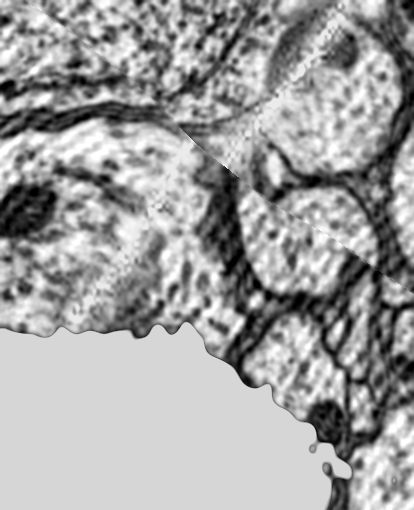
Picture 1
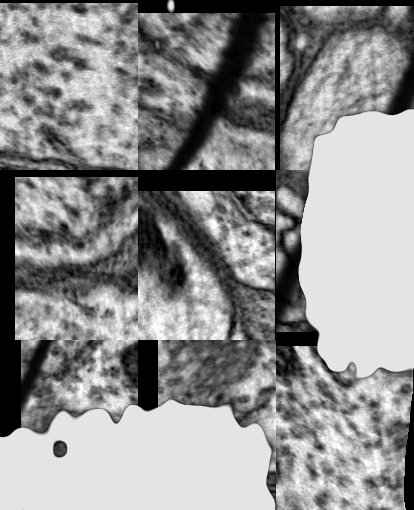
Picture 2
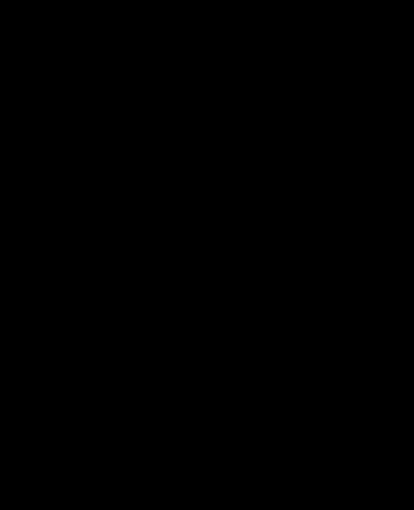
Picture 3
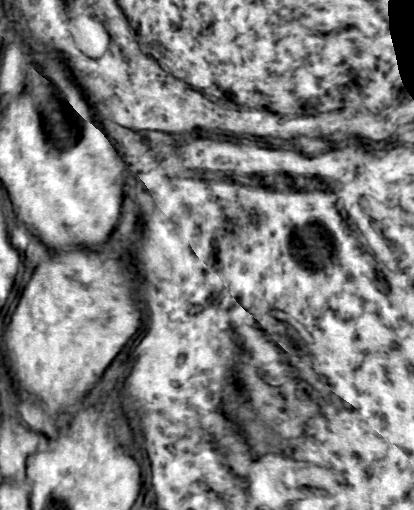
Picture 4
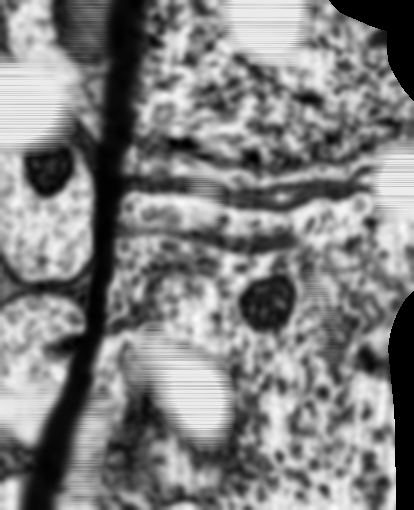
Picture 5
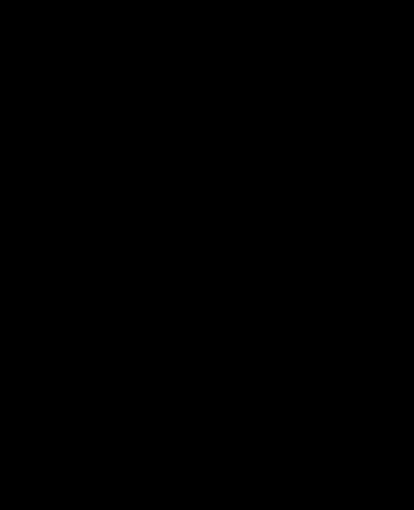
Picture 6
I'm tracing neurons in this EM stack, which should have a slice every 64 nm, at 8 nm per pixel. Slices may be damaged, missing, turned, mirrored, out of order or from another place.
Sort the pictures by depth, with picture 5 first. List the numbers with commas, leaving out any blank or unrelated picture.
5, 4, 2, 1

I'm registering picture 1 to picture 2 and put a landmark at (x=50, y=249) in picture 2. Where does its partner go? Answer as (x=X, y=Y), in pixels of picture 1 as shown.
(x=3, y=96)

